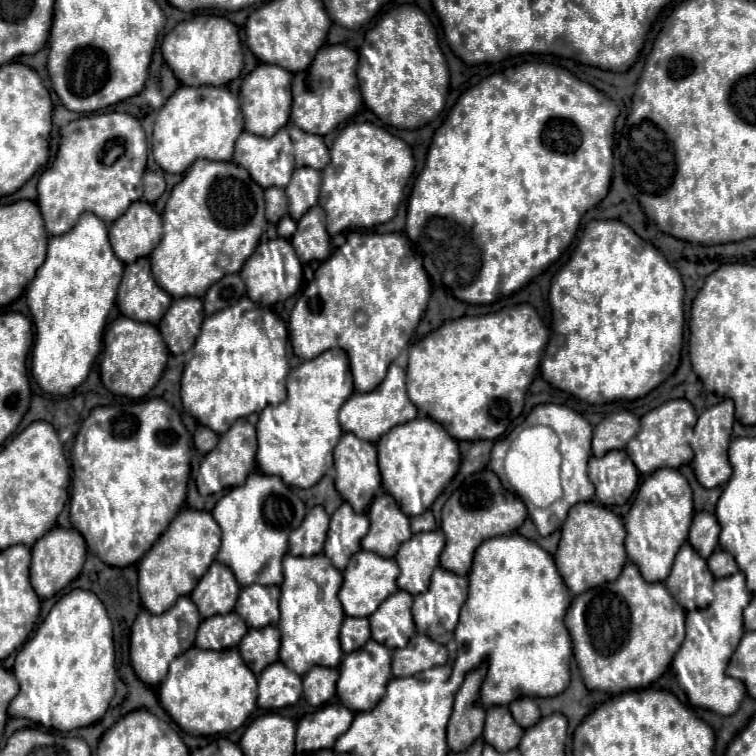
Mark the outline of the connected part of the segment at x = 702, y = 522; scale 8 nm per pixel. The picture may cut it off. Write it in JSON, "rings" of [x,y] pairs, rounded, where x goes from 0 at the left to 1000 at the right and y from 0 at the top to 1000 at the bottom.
{"rings":[[[922,677],[911,701],[911,720],[927,733],[927,738],[938,738],[948,728],[951,714],[951,696],[943,680],[938,677]]]}

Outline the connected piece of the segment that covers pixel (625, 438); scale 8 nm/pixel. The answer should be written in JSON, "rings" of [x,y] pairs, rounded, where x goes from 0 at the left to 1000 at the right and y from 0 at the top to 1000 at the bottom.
{"rings":[[[813,545],[803,550],[787,563],[784,603],[827,593],[829,585],[843,574],[843,569],[845,569],[845,553],[840,553],[835,545]]]}

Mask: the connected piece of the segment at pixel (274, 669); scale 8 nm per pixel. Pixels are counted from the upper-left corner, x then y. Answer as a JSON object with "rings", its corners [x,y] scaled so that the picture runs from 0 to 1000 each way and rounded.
{"rings":[[[374,876],[353,881],[343,894],[340,931],[351,939],[385,934],[398,923],[398,894],[388,892]]]}

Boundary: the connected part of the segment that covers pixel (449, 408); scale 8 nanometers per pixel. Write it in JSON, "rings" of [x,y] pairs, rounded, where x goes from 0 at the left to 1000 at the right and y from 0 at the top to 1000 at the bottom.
{"rings":[[[684,402],[644,418],[612,418],[589,426],[565,447],[541,460],[538,521],[552,542],[562,545],[589,566],[602,582],[649,582],[660,579],[673,561],[692,545],[694,521],[716,481],[726,434],[716,426],[702,402]]]}

